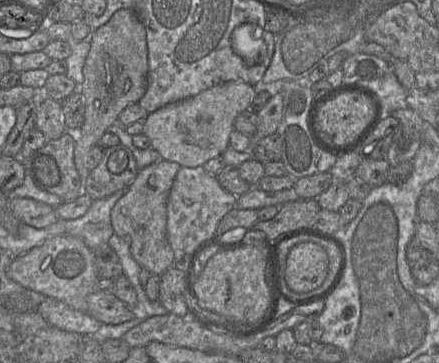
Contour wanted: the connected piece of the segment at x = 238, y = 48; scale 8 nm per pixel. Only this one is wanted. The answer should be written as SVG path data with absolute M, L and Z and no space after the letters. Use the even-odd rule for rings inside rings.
M252 23L237 26L231 34L231 44L234 52L239 55L247 65L255 65L265 45L262 39L263 30Z

